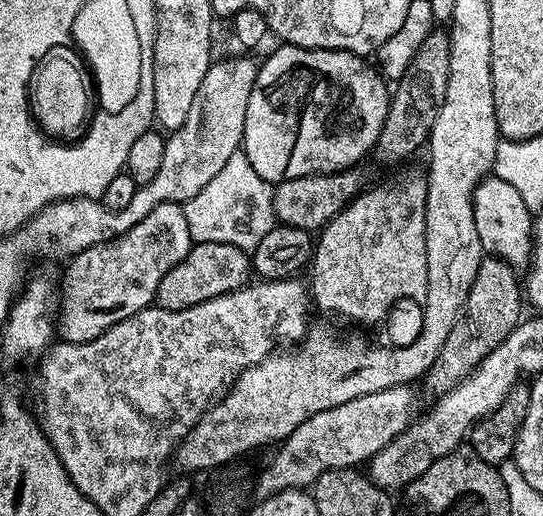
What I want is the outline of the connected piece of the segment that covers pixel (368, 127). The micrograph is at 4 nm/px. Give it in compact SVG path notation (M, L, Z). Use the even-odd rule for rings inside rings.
M284 43L276 46L278 49L264 62L260 62L255 79L255 87L251 91L251 99L247 103L247 119L245 120L245 139L243 151L255 171L265 181L270 183L285 183L281 181L300 182L301 178L308 177L312 173L337 173L341 169L352 169L358 164L357 160L374 148L379 139L379 131L387 119L389 110L389 99L391 96L390 86L384 77L372 64L364 61L364 56L356 53L348 53L342 49L304 49L298 45L286 45Z

